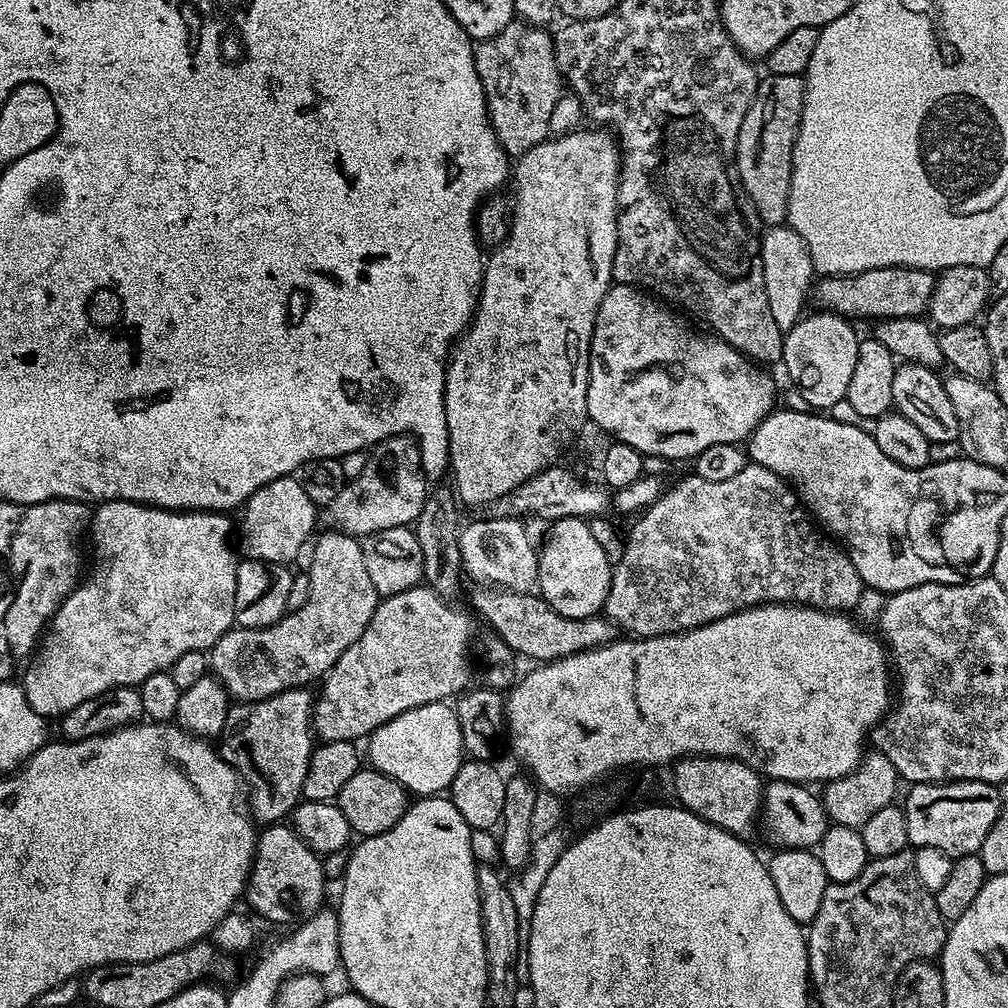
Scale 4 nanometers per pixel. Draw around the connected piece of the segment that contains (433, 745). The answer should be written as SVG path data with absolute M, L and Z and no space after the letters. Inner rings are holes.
M445 701L404 711L376 728L367 744L366 756L370 758L371 767L394 778L416 796L439 795L447 791L464 761L464 743L457 714Z

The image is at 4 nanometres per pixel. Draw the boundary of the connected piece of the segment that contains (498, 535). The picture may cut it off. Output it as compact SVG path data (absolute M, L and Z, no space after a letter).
M483 517L484 520L476 520L470 524L465 523L461 527L459 538L460 562L465 575L476 580L475 583L489 586L508 588L514 592L529 592L538 582L538 558L537 547L533 546L530 536L521 519L517 517Z

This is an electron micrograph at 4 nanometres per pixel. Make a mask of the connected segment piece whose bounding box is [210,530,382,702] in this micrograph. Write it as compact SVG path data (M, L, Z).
M328 530L325 536L317 535L312 548L312 561L306 568L310 578L310 594L306 606L289 611L281 620L265 628L242 628L234 626L210 649L210 668L216 679L224 683L229 697L236 702L264 700L279 692L291 688L302 688L311 685L311 680L319 681L362 638L362 630L370 626L374 610L380 605L382 597L374 590L366 570L366 561L362 558L362 543L357 537L346 532Z

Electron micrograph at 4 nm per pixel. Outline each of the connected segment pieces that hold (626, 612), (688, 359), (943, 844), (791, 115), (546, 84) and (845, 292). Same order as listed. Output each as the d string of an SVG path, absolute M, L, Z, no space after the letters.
M748 462L745 465L745 468L738 469L733 476L724 476L721 480L707 480L704 476L688 476L685 480L678 481L669 492L668 489L661 491L659 498L645 508L637 519L641 520L629 532L626 532L622 562L618 562L612 569L609 594L606 596L602 611L617 629L624 631L625 628L628 631L625 633L636 638L665 636L675 632L685 632L698 626L706 626L718 618L726 618L754 604L804 604L808 608L824 608L827 612L844 612L852 610L848 608L854 607L859 602L860 595L866 592L866 586L861 582L858 570L854 570L854 562L847 551L835 539L829 538L817 527L808 509L800 503L799 496L792 491L792 485L788 481L757 464Z
M613 283L608 293L602 298L598 306L598 314L592 331L592 345L588 351L588 418L594 425L597 424L604 432L612 435L613 441L634 446L634 450L643 452L645 456L656 455L669 462L684 460L687 456L696 456L707 448L716 448L719 444L743 445L752 431L767 418L768 413L773 411L775 402L778 400L778 388L767 376L763 367L757 366L747 356L741 354L737 348L730 346L725 340L715 334L703 336L692 328L687 328L671 307L665 306L659 299L653 298L647 291L632 287L631 284Z
M949 780L947 784L913 784L907 790L908 797L902 800L902 807L909 845L913 849L933 848L936 852L945 852L948 858L979 853L982 842L986 842L986 834L990 834L990 826L994 826L994 818L998 818L1002 803L1002 797L996 793L999 792L997 785L973 780Z
M768 74L761 79L754 94L754 102L750 102L746 118L742 118L742 130L738 130L736 169L761 221L768 226L783 225L788 218L792 155L803 109L804 77L794 74Z
M513 19L494 38L479 41L474 51L492 129L509 157L525 156L534 146L549 139L550 114L562 94L553 33Z
M886 266L865 272L855 272L853 276L826 276L814 284L814 296L821 309L834 312L837 316L856 320L879 322L890 318L923 317L934 294L936 276L926 268L903 268Z

